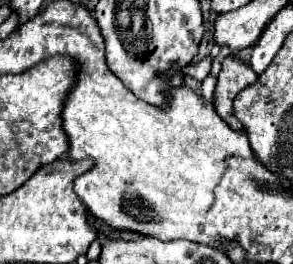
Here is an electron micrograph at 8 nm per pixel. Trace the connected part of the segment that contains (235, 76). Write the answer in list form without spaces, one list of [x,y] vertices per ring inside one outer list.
[[[228,56],[222,64],[222,72],[218,74],[218,84],[216,84],[214,106],[216,106],[216,112],[232,126],[232,130],[242,130],[242,124],[236,118],[232,118],[234,114],[232,102],[236,94],[242,92],[246,86],[252,86],[256,78],[258,74],[250,66],[242,64],[238,58]]]

